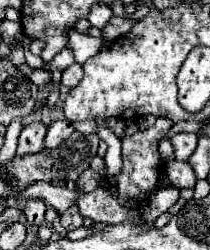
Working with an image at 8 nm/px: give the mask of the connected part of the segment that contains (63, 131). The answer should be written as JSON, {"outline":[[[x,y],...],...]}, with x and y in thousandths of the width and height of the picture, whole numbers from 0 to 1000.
{"outline":[[[319,476],[243,492],[233,516],[224,516],[224,540],[214,540],[214,572],[205,572],[214,588],[205,588],[205,596],[262,596],[262,588],[281,588],[281,572],[290,572],[310,548],[329,548],[348,524],[357,524],[357,516],[348,516],[348,492],[319,484]]]}

